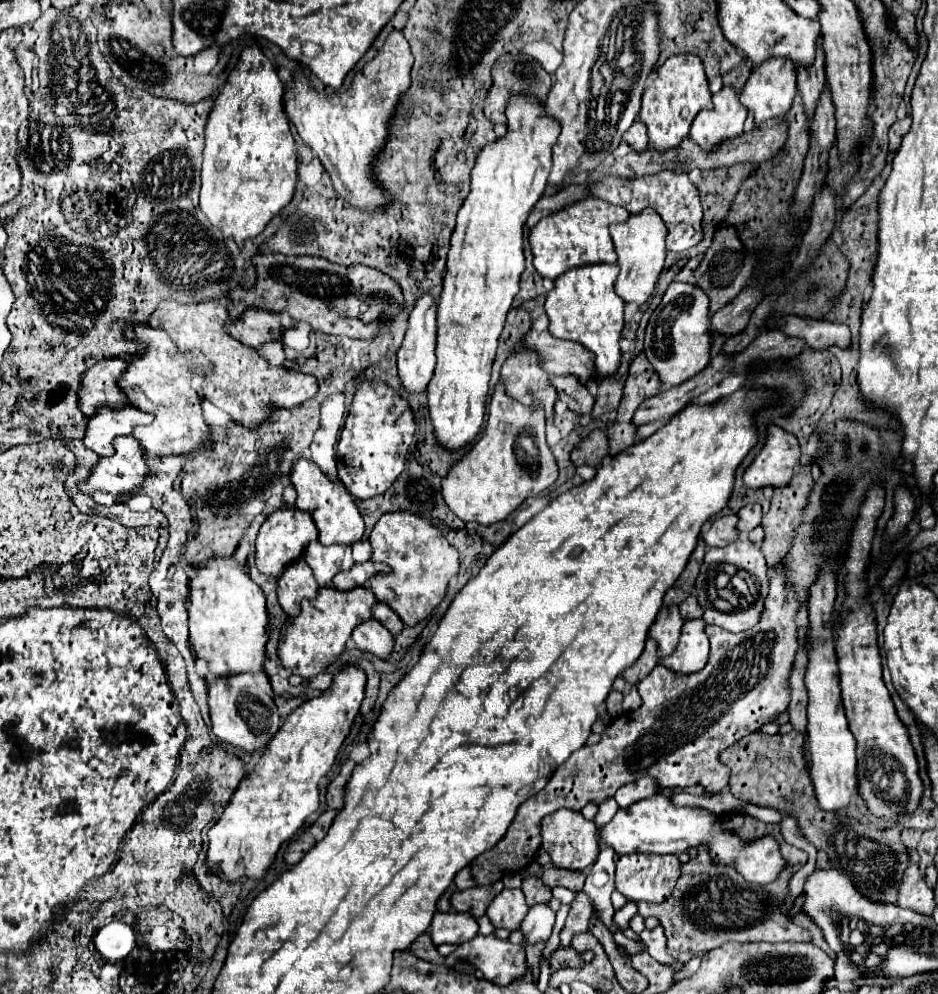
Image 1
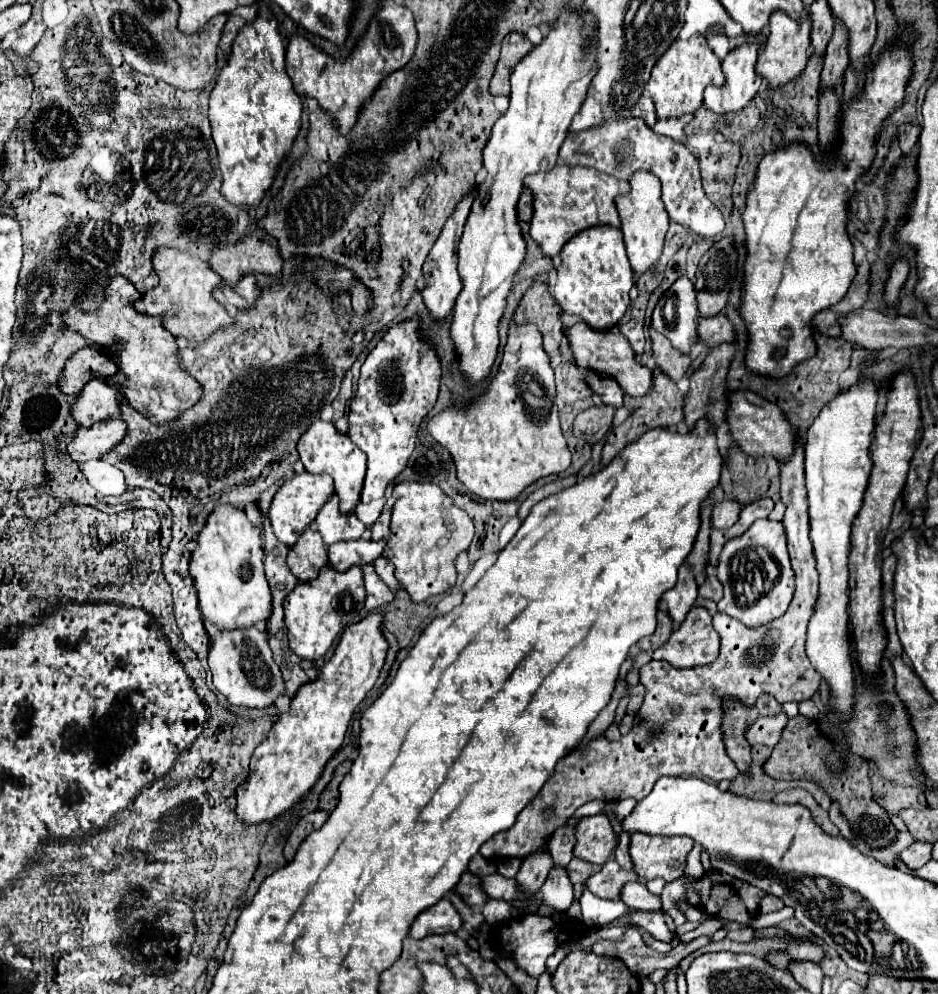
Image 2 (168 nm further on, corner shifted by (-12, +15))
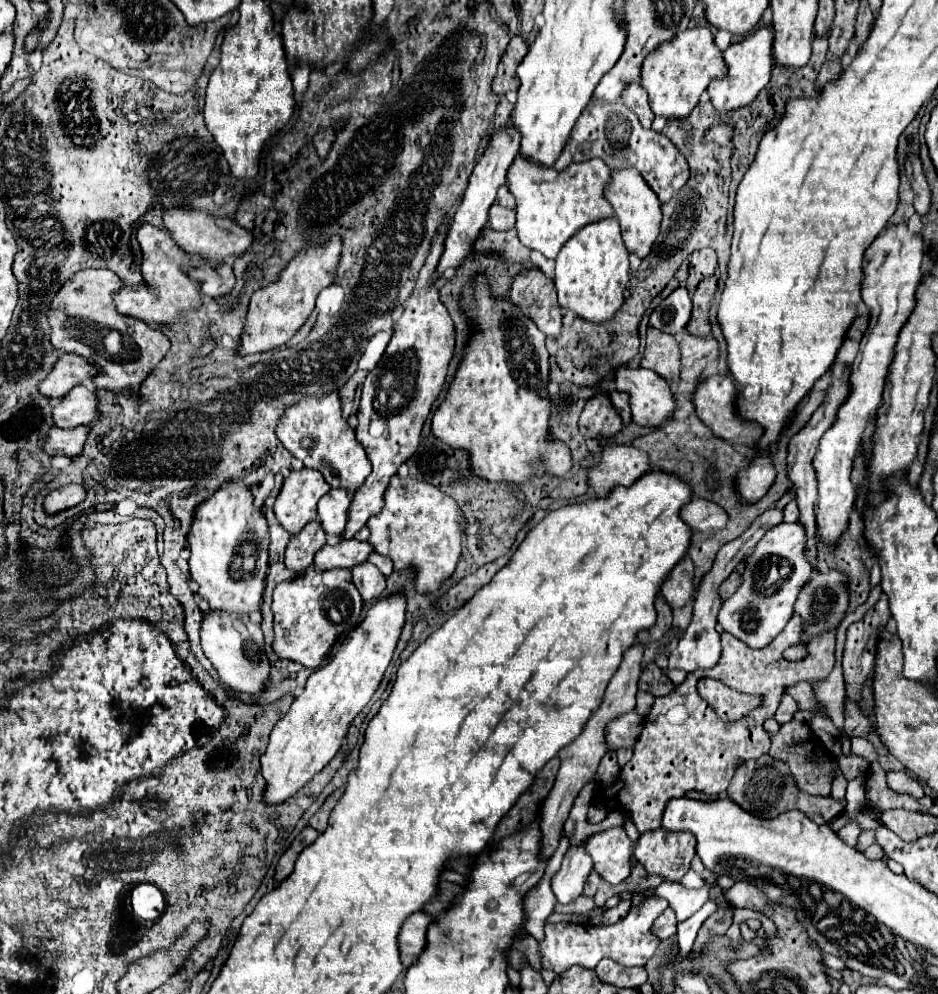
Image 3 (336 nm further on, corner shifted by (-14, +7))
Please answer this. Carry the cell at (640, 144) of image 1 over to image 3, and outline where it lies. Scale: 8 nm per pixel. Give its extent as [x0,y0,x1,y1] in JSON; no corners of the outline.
[623,82,655,128]

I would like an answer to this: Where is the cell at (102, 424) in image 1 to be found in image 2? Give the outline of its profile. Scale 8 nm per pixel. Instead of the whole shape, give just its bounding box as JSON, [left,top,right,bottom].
[71,380,123,428]

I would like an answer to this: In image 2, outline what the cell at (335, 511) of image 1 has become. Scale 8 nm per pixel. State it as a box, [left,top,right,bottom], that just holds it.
[297,420,365,514]

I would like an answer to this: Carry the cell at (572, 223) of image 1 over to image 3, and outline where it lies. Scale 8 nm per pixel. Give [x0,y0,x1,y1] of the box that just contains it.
[507,154,613,258]

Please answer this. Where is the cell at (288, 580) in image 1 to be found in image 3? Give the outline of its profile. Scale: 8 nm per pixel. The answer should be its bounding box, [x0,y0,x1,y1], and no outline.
[285,520,327,574]

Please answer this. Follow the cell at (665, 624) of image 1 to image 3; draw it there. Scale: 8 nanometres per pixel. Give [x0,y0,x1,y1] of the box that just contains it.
[661,556,693,608]

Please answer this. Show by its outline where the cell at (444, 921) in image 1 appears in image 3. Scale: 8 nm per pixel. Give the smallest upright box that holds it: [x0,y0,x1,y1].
[399,912,431,956]

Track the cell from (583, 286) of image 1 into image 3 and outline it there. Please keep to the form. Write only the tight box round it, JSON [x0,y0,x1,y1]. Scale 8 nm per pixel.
[555,216,629,322]

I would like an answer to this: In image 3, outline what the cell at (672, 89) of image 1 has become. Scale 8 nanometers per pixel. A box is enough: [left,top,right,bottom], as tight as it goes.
[641,26,727,118]

